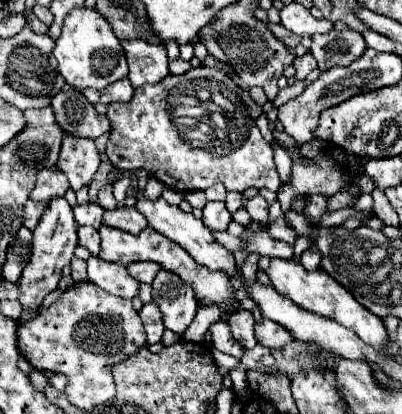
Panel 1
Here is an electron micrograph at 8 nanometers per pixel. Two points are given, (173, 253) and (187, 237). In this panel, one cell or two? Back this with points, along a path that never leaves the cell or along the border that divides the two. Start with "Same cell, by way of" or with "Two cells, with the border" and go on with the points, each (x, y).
Two cells, with the border (148, 227), (153, 228), (154, 231), (160, 232), (169, 240), (179, 244), (181, 248), (189, 252), (195, 259), (195, 262), (212, 270)

